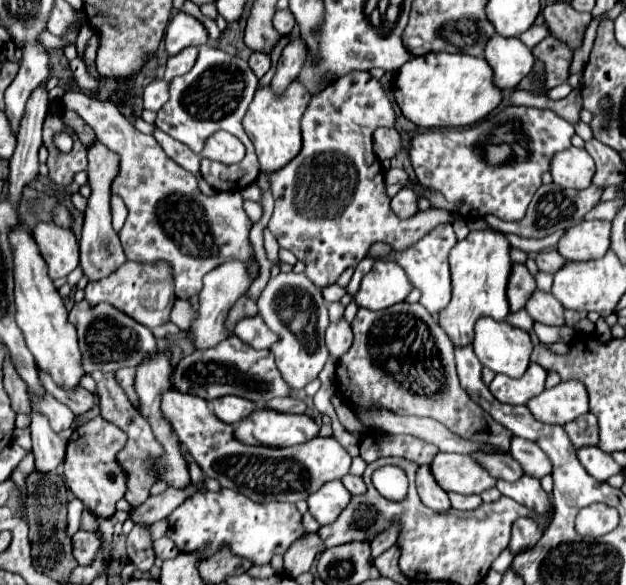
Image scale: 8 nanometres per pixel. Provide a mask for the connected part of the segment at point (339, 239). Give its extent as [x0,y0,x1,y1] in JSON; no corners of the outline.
[267,73,451,289]

